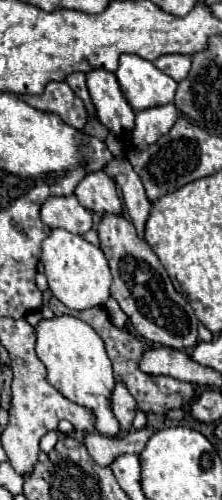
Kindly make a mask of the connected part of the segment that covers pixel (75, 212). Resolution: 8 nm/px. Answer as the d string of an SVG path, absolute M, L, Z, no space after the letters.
M74 194L50 196L40 208L40 218L48 228L64 228L74 234L84 234L94 224L92 212L88 212Z

